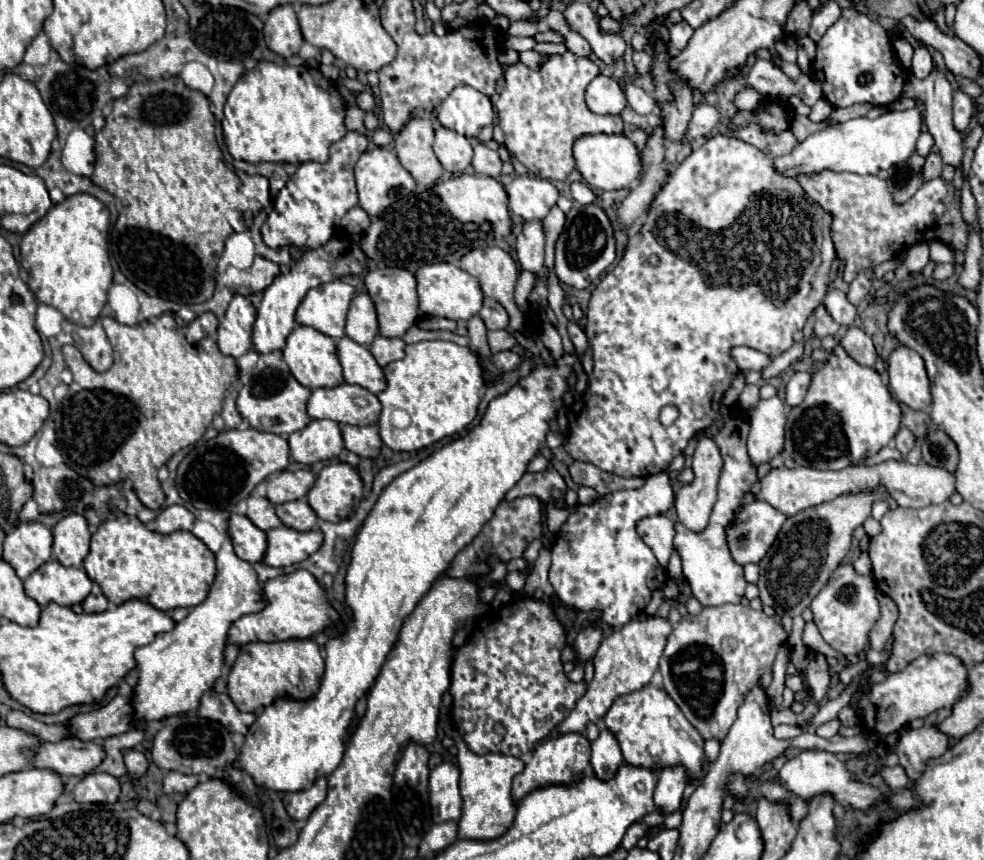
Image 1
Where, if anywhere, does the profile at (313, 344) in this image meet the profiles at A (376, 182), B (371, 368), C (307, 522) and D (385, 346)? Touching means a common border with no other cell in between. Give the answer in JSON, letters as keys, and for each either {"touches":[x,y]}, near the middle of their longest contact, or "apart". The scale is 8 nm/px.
{"A":"apart","B":{"touches":[339,362]},"C":"apart","D":"apart"}

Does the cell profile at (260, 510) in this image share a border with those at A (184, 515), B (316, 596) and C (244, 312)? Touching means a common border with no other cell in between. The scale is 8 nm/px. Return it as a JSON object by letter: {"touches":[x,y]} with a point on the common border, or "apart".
{"A":"apart","B":"apart","C":"apart"}

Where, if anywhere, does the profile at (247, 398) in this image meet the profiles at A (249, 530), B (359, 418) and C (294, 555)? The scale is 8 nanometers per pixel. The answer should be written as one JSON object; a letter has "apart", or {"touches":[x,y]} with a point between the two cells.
{"A":"apart","B":{"touches":[306,405]},"C":"apart"}

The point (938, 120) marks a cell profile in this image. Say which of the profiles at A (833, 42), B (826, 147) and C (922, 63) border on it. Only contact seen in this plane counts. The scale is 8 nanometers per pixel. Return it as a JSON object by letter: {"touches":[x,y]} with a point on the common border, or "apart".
{"A":{"touches":[903,86]},"B":{"touches":[923,116]},"C":{"touches":[922,77]}}

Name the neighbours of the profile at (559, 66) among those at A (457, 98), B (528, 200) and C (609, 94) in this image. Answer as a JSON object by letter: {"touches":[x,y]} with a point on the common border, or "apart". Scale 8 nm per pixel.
{"A":{"touches":[495,110]},"B":{"touches":[542,177]},"C":{"touches":[587,104]}}

